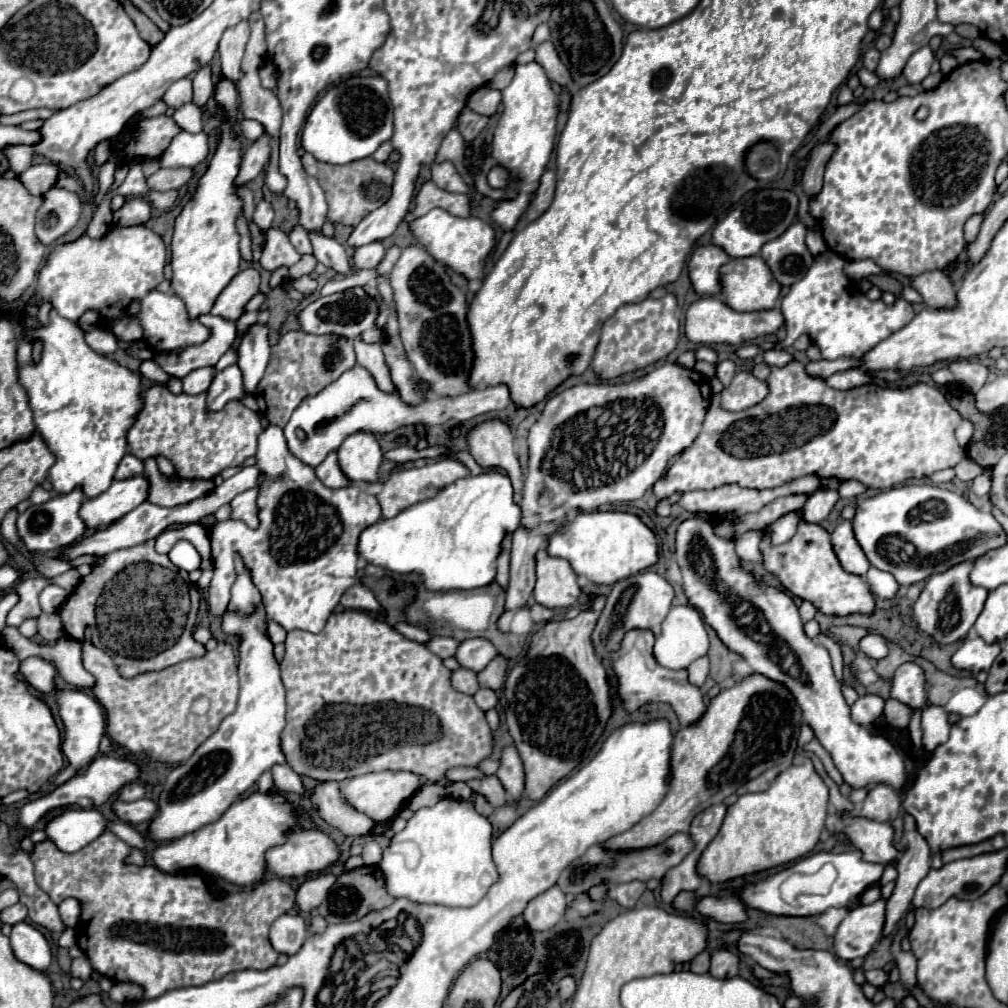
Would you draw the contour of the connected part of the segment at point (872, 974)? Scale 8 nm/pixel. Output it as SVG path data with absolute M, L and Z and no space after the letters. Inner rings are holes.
M885 969L865 971L865 979L867 979L867 983L871 983L875 987L883 987L885 983L889 983L889 971L885 971Z

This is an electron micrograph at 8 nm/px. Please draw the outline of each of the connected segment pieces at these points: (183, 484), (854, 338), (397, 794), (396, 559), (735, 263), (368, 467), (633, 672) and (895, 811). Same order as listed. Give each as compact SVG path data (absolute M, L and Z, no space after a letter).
M145 459L145 479L149 483L147 501L159 507L177 507L191 503L208 493L208 481L200 479L177 479L169 481L157 469L155 459Z
M823 253L817 257L817 265L813 265L801 281L791 285L789 293L781 301L787 337L777 343L776 349L792 346L793 341L805 333L821 349L823 359L861 357L873 345L903 329L915 317L911 303L905 299L897 299L893 305L885 305L881 299L867 299L857 287L849 285L841 263L845 261L835 253Z
M379 771L379 773L367 773L367 775L349 779L341 791L343 791L345 799L349 801L349 805L353 805L357 811L367 813L375 823L385 823L403 809L403 805L421 789L421 785L423 785L423 779L415 773Z
M505 473L457 479L429 501L403 509L393 519L369 525L359 537L359 555L393 573L419 573L429 591L475 589L495 579L495 559L505 533L519 525L521 509L513 503L513 487Z
M759 255L743 257L743 259L731 259L725 269L721 269L721 283L723 283L723 295L725 303L735 311L767 311L777 307L777 299L781 295L779 281L771 275L769 267Z
M355 433L353 437L347 437L337 455L339 455L339 467L351 483L379 481L379 467L383 461L383 453L373 435Z
M633 629L625 635L625 639L621 643L621 649L617 653L611 653L613 667L615 667L615 673L619 677L619 697L623 699L627 711L635 711L637 707L641 707L649 701L671 703L677 717L679 717L681 727L689 727L705 715L707 707L705 707L703 695L701 695L699 687L695 687L687 681L687 671L685 669L671 671L671 669L661 667L655 661L653 643L655 643L655 637L653 637L651 631Z
M879 783L873 787L859 809L861 817L889 823L895 829L893 841L901 841L903 837L903 819L901 819L901 797L891 785Z

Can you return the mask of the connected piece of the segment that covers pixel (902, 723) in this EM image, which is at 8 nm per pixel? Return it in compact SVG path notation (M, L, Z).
M887 699L885 701L883 715L891 723L891 727L895 727L895 729L907 729L909 727L911 709L907 705L903 705L901 701L897 701L897 699Z

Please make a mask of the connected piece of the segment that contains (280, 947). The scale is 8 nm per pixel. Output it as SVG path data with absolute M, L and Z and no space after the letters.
M281 915L271 925L271 933L269 933L273 949L283 955L297 953L305 937L307 937L307 925L301 915Z

